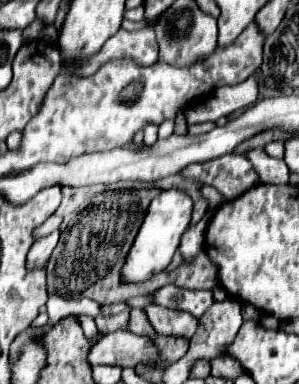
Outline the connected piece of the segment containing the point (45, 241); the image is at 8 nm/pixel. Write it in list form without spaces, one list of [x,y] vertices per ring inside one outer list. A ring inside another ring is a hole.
[[[55,230],[49,236],[43,236],[43,238],[35,240],[35,244],[31,246],[29,256],[27,256],[27,268],[41,268],[41,266],[45,266],[49,256],[51,256],[51,252],[55,250],[55,246],[59,242],[59,236],[61,236],[61,232]]]

